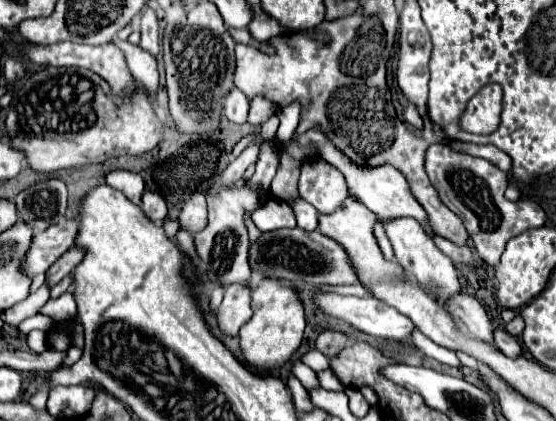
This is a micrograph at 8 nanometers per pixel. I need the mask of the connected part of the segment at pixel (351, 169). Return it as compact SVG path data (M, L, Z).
M317 127L311 129L311 131L307 131L305 135L299 135L297 145L301 145L301 147L315 145L317 147L317 155L321 159L325 159L327 163L335 165L345 175L349 193L357 195L361 199L361 203L365 203L379 219L391 219L391 217L401 217L401 215L403 217L413 217L413 219L417 219L425 227L427 235L431 235L431 237L435 235L431 231L431 225L427 223L427 215L425 215L423 207L415 201L415 197L411 195L411 191L407 191L407 181L391 165L383 165L383 167L375 167L375 169L373 167L355 167L341 151L335 151L335 147L331 147L331 143L327 143L327 137Z

